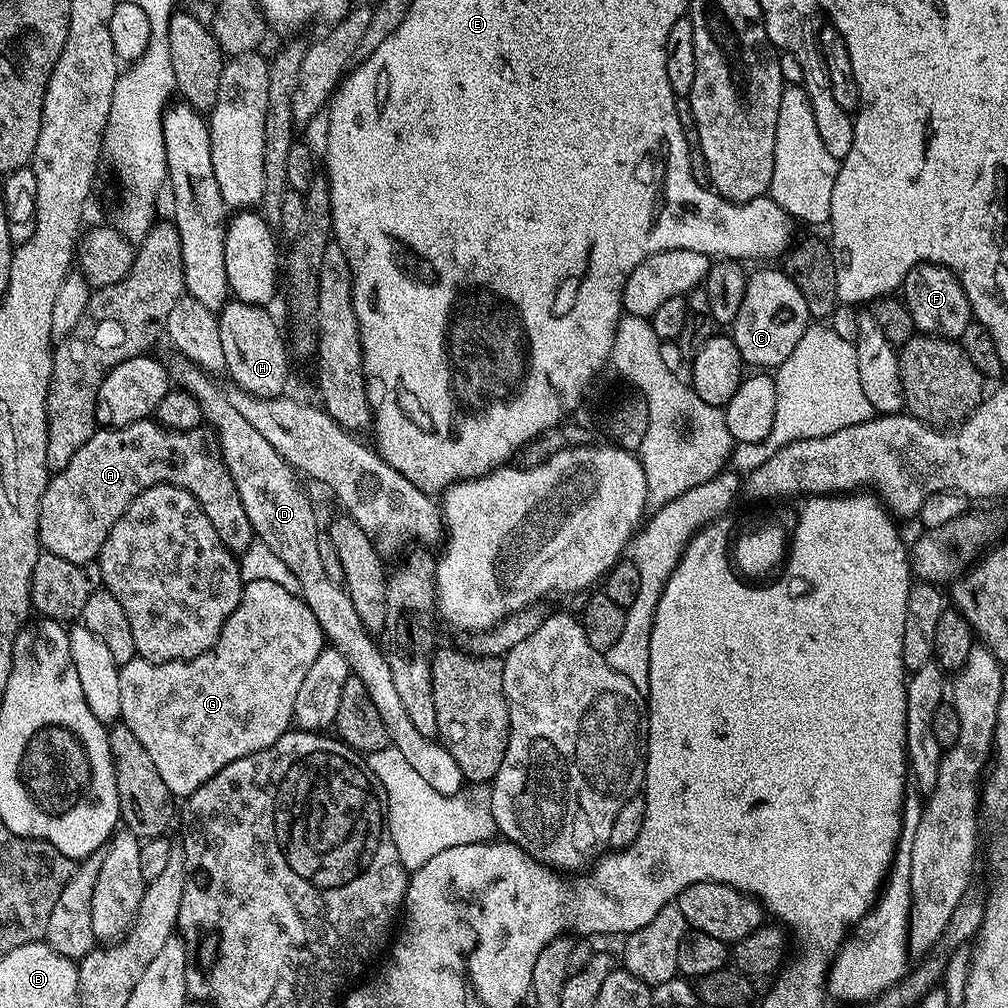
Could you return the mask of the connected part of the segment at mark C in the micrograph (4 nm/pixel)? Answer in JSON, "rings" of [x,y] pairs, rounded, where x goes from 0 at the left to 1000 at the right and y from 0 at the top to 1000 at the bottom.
{"rings":[[[762,266],[759,270],[746,270],[740,284],[740,296],[736,296],[736,308],[732,308],[732,315],[725,322],[726,338],[732,343],[732,351],[739,362],[750,367],[769,367],[774,364],[784,351],[788,351],[788,343],[792,343],[792,335],[804,320],[800,296],[796,296],[796,288],[788,284],[784,274],[778,269]]]}

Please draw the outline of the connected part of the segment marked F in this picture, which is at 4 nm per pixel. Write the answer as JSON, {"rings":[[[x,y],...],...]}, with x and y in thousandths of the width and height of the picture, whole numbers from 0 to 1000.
{"rings":[[[909,262],[897,273],[895,297],[903,308],[909,329],[923,333],[936,333],[938,337],[951,338],[960,321],[965,320],[964,305],[954,288],[950,276],[934,262]]]}

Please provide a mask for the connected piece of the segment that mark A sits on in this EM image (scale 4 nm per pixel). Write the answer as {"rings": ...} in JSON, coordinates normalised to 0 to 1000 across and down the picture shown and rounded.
{"rings":[[[138,417],[124,425],[100,424],[68,460],[49,475],[38,514],[40,543],[49,553],[86,561],[98,553],[108,526],[134,492],[154,480],[172,480],[184,484],[198,499],[198,505],[216,526],[216,534],[230,549],[242,549],[252,535],[250,513],[244,510],[226,461],[213,428],[202,423],[173,429],[154,419]]]}

